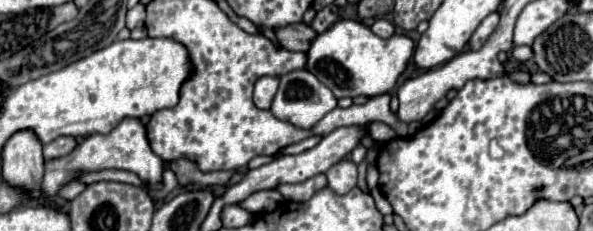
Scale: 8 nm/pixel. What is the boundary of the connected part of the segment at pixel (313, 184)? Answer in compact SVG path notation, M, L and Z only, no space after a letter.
M316 175L316 177L302 181L302 183L296 183L296 185L280 185L278 191L288 201L304 201L304 199L310 199L324 185L326 185L326 175Z

